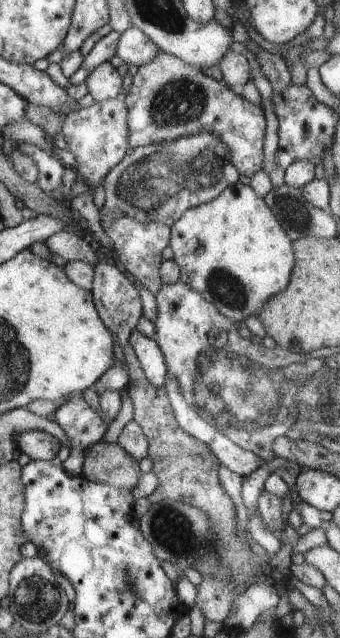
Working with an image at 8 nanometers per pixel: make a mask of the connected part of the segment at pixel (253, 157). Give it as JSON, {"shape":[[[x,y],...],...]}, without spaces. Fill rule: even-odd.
{"shape":[[[160,53],[151,63],[139,66],[130,91],[123,101],[128,109],[128,144],[132,150],[136,147],[174,141],[180,137],[191,137],[199,132],[208,133],[227,146],[229,161],[242,176],[252,178],[263,169],[263,141],[266,130],[266,114],[263,107],[246,101],[232,89],[226,88],[224,83],[208,77],[202,69],[188,64],[181,58]]]}

